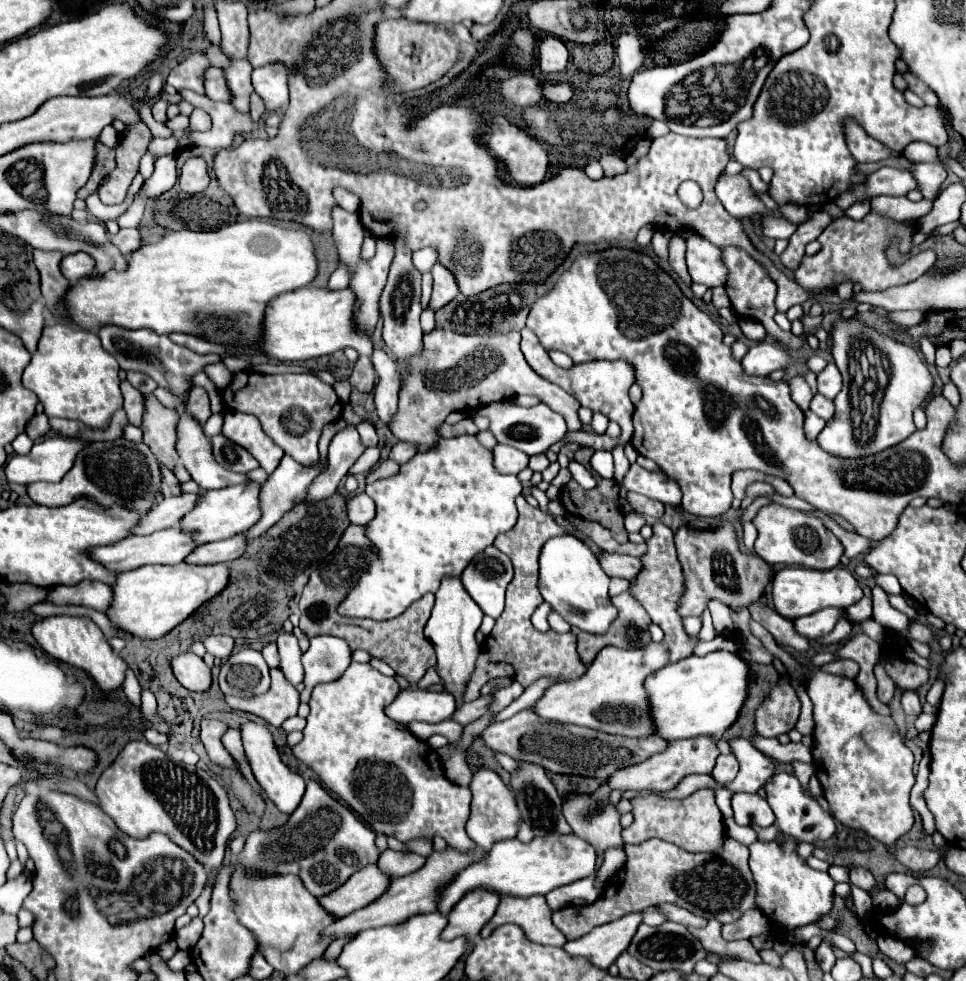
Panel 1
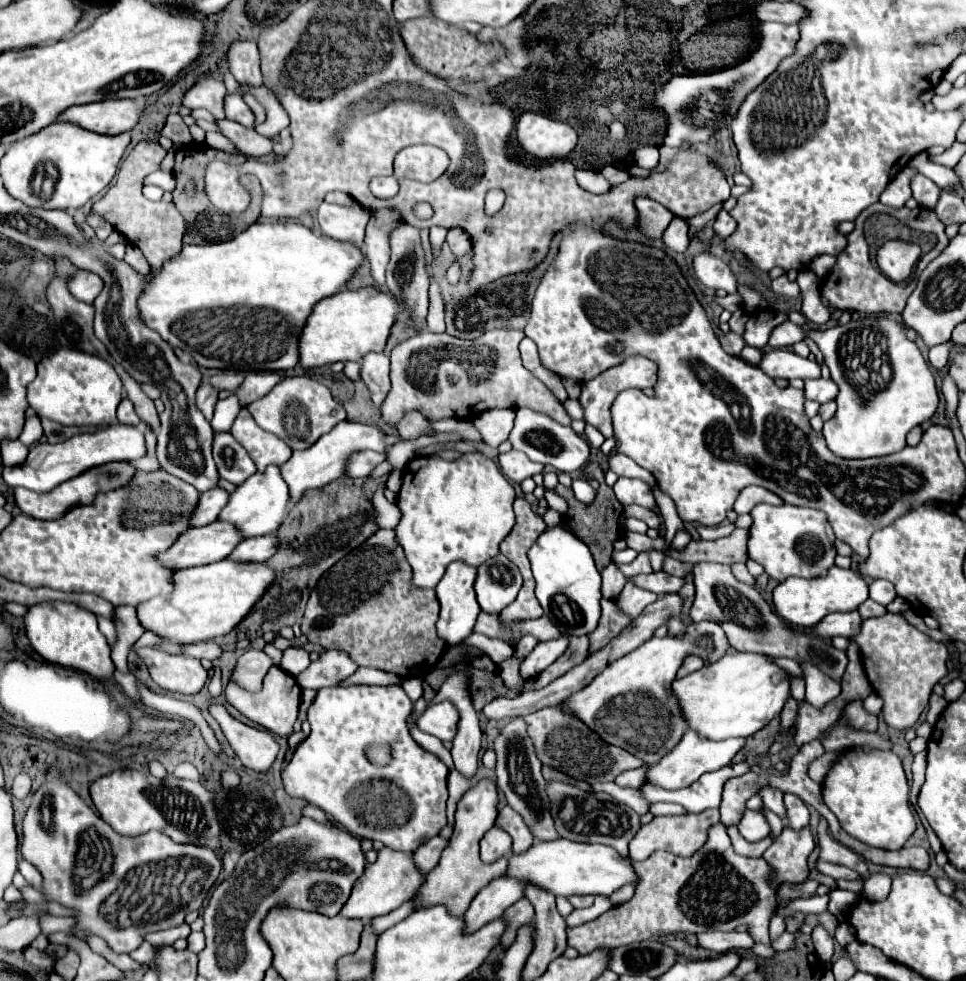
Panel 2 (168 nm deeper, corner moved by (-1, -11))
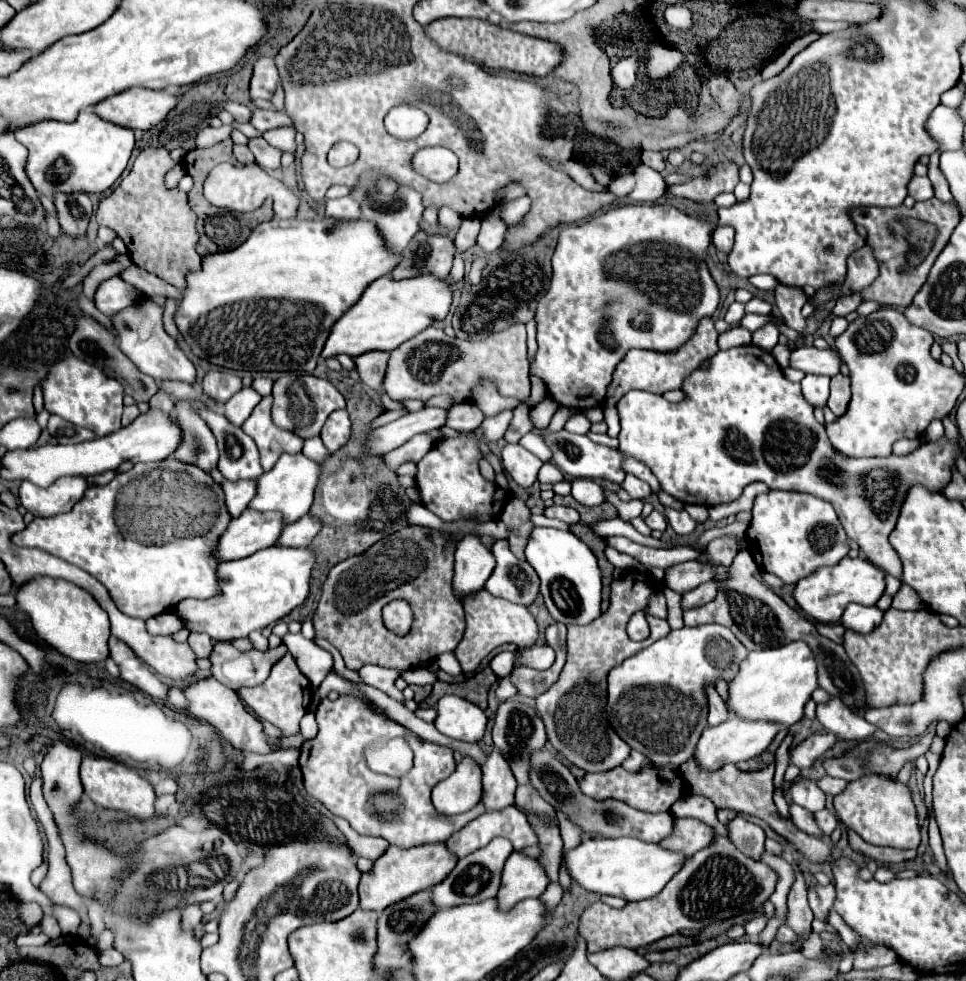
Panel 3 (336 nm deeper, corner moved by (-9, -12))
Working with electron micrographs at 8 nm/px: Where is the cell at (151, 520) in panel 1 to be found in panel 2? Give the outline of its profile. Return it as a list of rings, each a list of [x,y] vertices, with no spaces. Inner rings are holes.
[[[215,487],[215,489],[209,489],[209,491],[201,493],[197,511],[193,513],[193,519],[191,519],[191,525],[193,527],[203,527],[203,525],[209,525],[209,523],[217,521],[219,513],[221,513],[221,509],[225,507],[227,501],[229,501],[229,493],[221,487]]]

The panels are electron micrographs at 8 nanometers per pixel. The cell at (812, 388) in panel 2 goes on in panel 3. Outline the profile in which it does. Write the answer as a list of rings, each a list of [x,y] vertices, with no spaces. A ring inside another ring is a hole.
[[[807,374],[801,380],[803,386],[803,396],[811,406],[825,406],[829,398],[829,376],[817,376],[817,374]]]

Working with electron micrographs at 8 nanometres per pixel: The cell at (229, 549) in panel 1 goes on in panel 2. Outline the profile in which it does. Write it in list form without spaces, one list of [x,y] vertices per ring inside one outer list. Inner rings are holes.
[[[263,535],[263,537],[249,537],[237,545],[233,555],[229,559],[241,559],[241,561],[267,561],[275,555],[279,547],[277,535]]]

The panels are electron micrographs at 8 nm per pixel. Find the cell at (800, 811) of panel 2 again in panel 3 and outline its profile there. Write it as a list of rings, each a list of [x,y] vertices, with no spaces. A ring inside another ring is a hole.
[[[797,780],[793,786],[791,786],[791,796],[793,796],[793,802],[803,806],[805,810],[809,812],[819,812],[821,808],[825,808],[825,794],[815,786],[813,780]]]

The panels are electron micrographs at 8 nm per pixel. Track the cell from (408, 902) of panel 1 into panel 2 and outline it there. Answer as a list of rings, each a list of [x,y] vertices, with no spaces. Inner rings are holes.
[[[481,779],[457,803],[455,831],[449,839],[449,847],[443,851],[441,863],[433,871],[429,871],[425,883],[421,885],[421,891],[417,891],[415,899],[421,903],[421,907],[445,903],[449,911],[453,911],[453,915],[461,915],[467,911],[471,899],[479,893],[479,889],[483,889],[493,877],[505,875],[511,853],[505,855],[505,859],[499,859],[491,865],[483,865],[479,861],[479,841],[485,835],[485,831],[493,827],[493,819],[497,819],[497,801],[497,785],[491,779]]]

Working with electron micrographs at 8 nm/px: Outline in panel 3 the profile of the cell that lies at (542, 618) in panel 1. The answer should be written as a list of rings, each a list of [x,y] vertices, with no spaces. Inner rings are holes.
[[[505,676],[501,682],[499,682],[499,686],[497,686],[497,698],[499,700],[507,700],[507,698],[513,698],[513,696],[517,696],[519,692],[517,692],[517,686],[511,682],[511,676]]]

